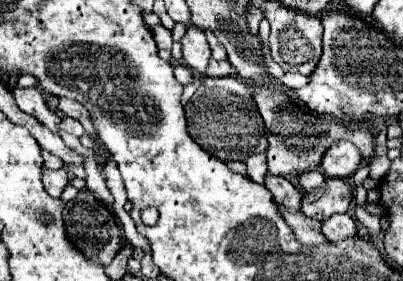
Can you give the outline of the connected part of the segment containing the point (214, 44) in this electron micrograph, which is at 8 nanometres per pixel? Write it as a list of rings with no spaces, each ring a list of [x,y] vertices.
[[[205,30],[205,36],[207,36],[209,46],[211,46],[211,50],[213,50],[213,58],[215,58],[215,60],[227,60],[227,52],[225,52],[225,48],[217,42],[215,34],[213,34],[211,30]]]

